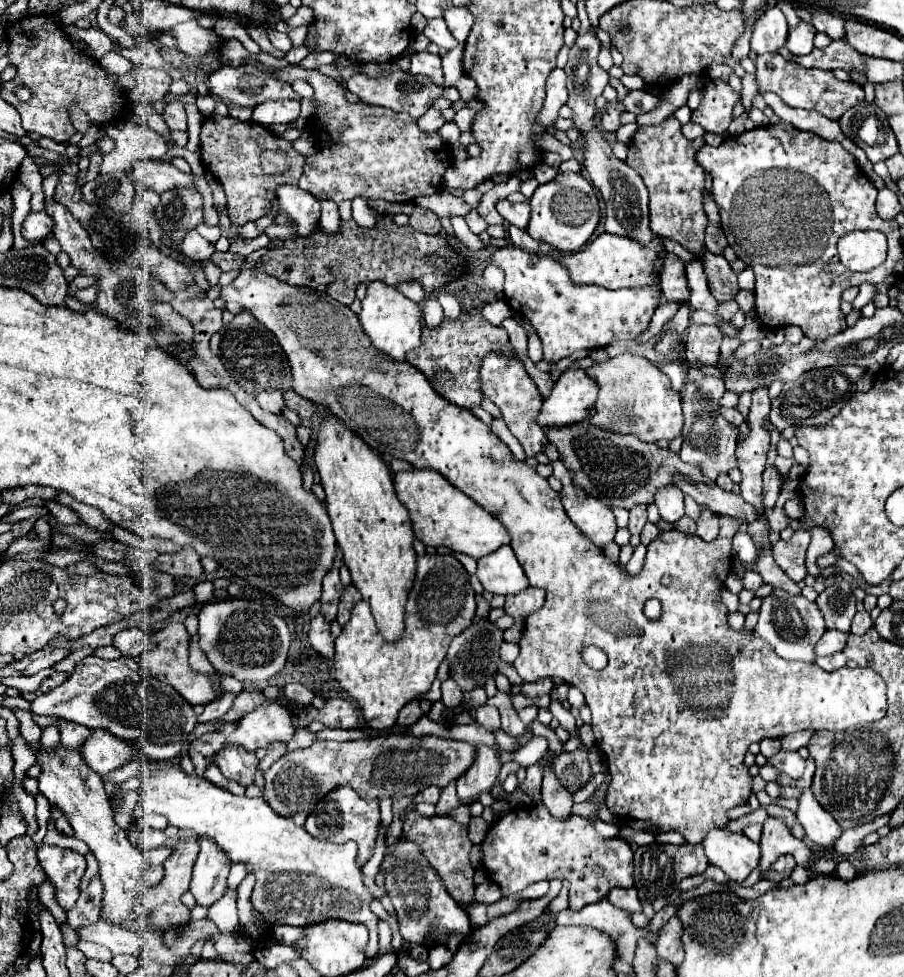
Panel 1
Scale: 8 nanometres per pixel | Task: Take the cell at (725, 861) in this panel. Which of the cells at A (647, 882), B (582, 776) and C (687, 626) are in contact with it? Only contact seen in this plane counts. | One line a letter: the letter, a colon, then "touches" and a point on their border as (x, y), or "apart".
A: touches (705, 853)
B: apart
C: touches (710, 830)

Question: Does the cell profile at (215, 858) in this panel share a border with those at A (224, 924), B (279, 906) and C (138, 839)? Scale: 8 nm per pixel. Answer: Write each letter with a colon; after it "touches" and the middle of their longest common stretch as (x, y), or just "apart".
A: touches (219, 899)
B: touches (218, 847)
C: apart

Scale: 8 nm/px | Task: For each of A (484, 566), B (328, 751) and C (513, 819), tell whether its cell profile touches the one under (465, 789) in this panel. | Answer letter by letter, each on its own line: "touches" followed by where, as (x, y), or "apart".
A: apart
B: touches (471, 763)
C: apart

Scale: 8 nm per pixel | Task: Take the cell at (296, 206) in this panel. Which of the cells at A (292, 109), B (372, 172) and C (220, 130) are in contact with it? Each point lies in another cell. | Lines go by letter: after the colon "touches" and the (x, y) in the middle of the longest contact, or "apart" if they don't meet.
A: apart
B: touches (309, 191)
C: touches (283, 184)

